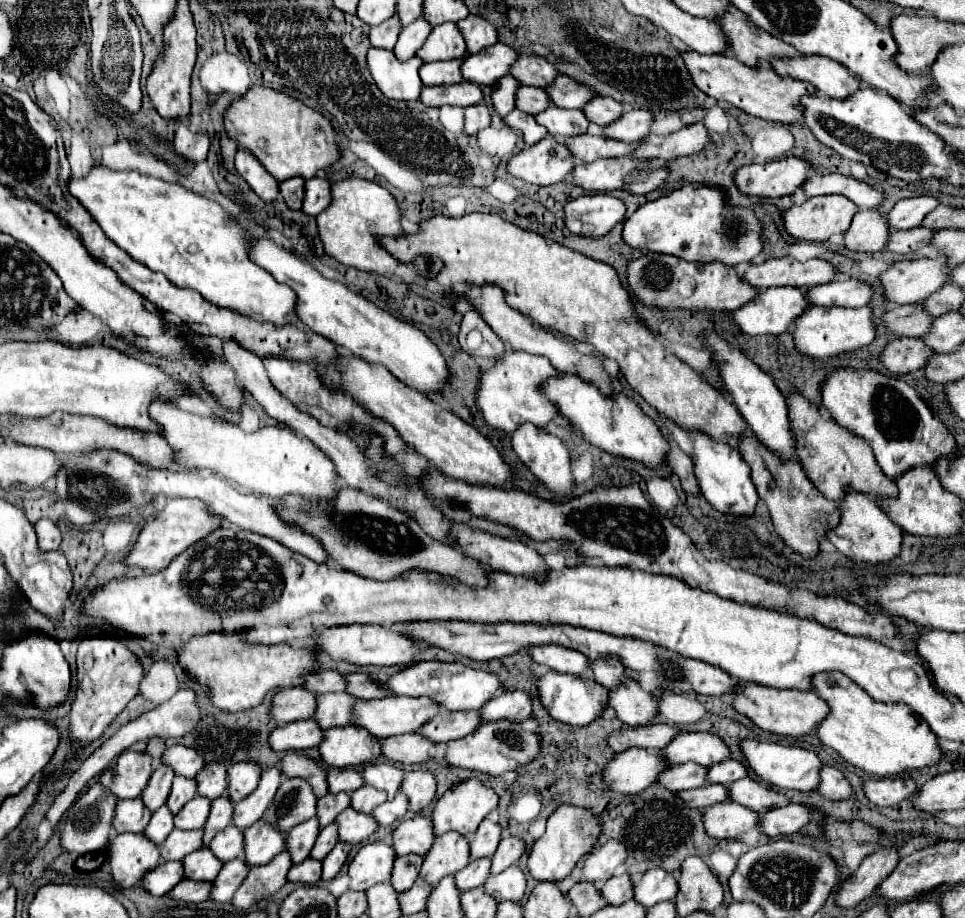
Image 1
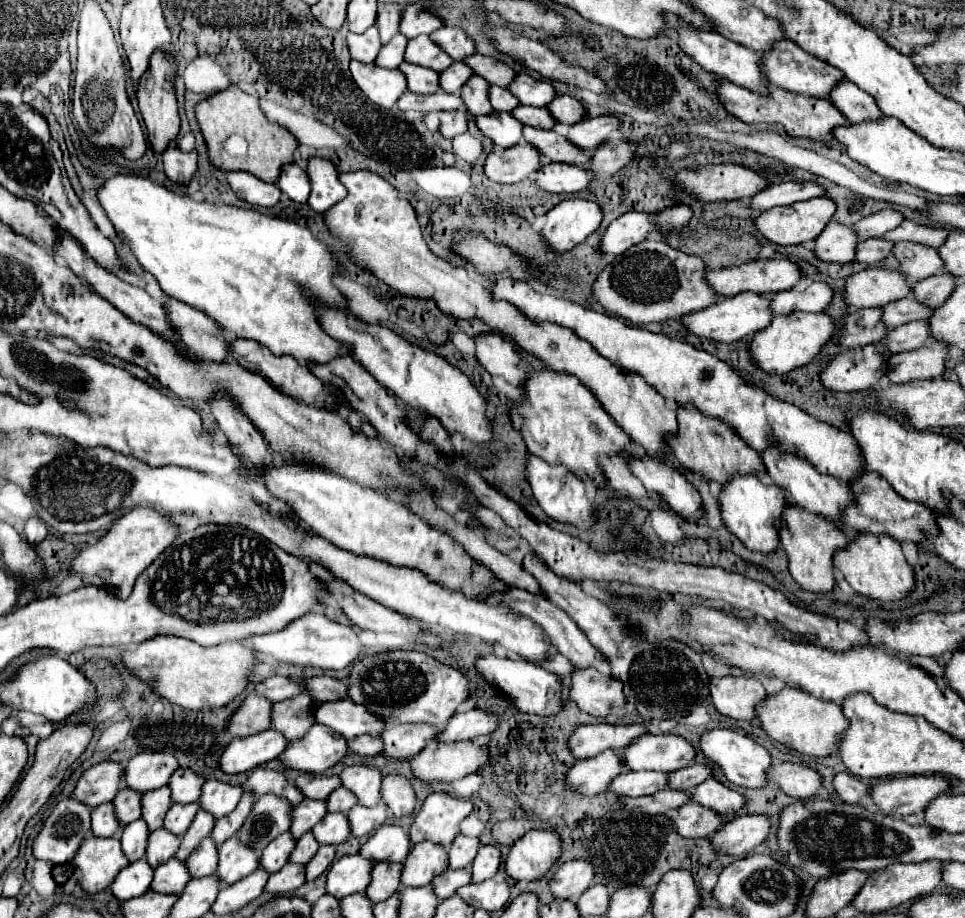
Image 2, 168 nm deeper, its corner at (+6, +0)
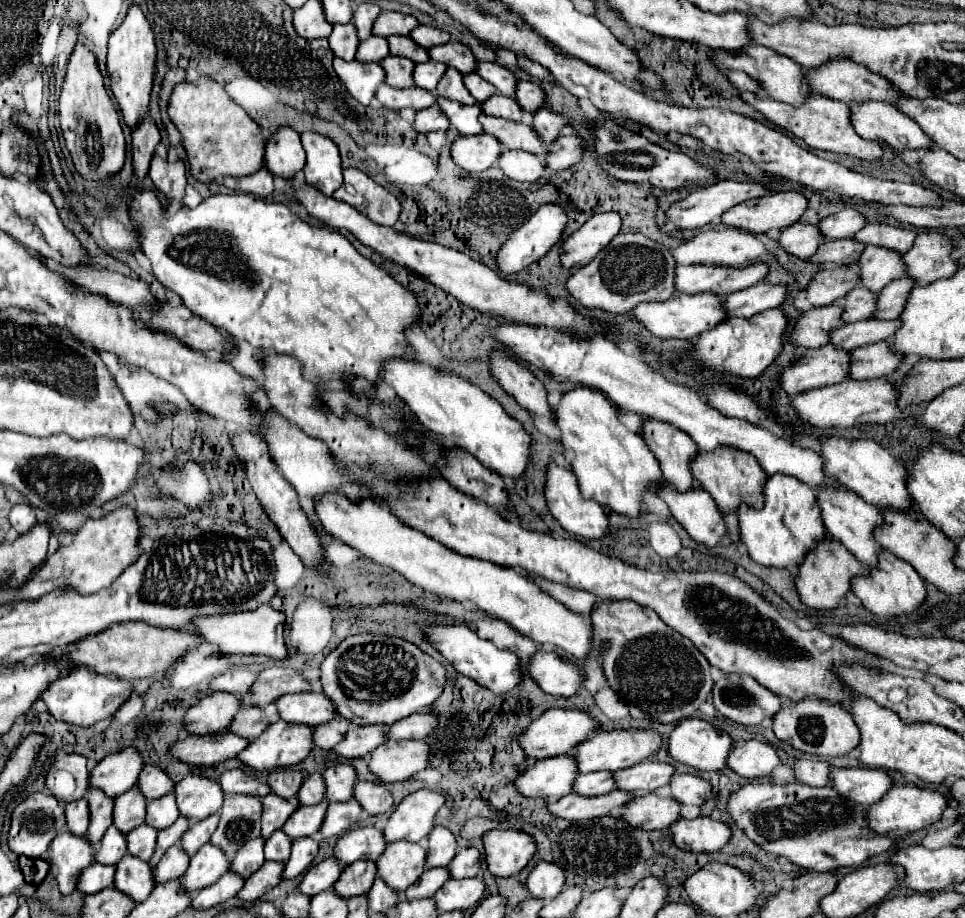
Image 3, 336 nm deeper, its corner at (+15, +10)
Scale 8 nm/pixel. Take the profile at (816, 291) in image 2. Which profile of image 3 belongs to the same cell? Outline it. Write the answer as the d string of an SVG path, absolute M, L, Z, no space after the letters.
M758 283L748 289L736 291L724 299L732 317L752 317L766 309L778 309L788 297L788 285Z

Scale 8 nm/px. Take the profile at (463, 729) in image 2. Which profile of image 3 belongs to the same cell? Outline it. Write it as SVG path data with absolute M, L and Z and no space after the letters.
M424 709L422 713L414 713L408 719L402 719L400 723L390 725L388 737L392 739L426 739L434 729L438 727L438 715L430 709Z

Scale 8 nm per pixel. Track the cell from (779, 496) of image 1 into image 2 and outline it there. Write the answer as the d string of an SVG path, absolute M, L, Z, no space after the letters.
M799 505L785 507L785 525L781 529L781 545L789 557L789 571L793 579L801 585L801 589L809 593L829 593L835 587L833 575L833 553L845 549L849 541L833 523L825 523L825 519L817 519L811 511L805 511Z

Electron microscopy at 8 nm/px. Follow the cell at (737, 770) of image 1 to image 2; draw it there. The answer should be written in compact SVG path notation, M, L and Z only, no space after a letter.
M689 765L683 769L673 771L667 777L667 789L675 789L675 791L691 791L693 787L697 787L699 783L703 783L707 777L711 777L711 769L707 765Z

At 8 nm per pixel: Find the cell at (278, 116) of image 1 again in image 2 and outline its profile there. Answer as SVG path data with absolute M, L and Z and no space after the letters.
M237 85L203 99L195 105L197 123L207 143L209 161L221 171L247 171L265 183L277 183L281 165L293 161L297 139L285 127L265 119L259 99L241 91Z

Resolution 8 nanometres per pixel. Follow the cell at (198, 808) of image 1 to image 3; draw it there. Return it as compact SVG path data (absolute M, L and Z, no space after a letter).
M168 793L160 799L154 799L148 803L148 813L146 813L146 823L160 829L166 829L180 817L178 805L176 805L176 795Z

